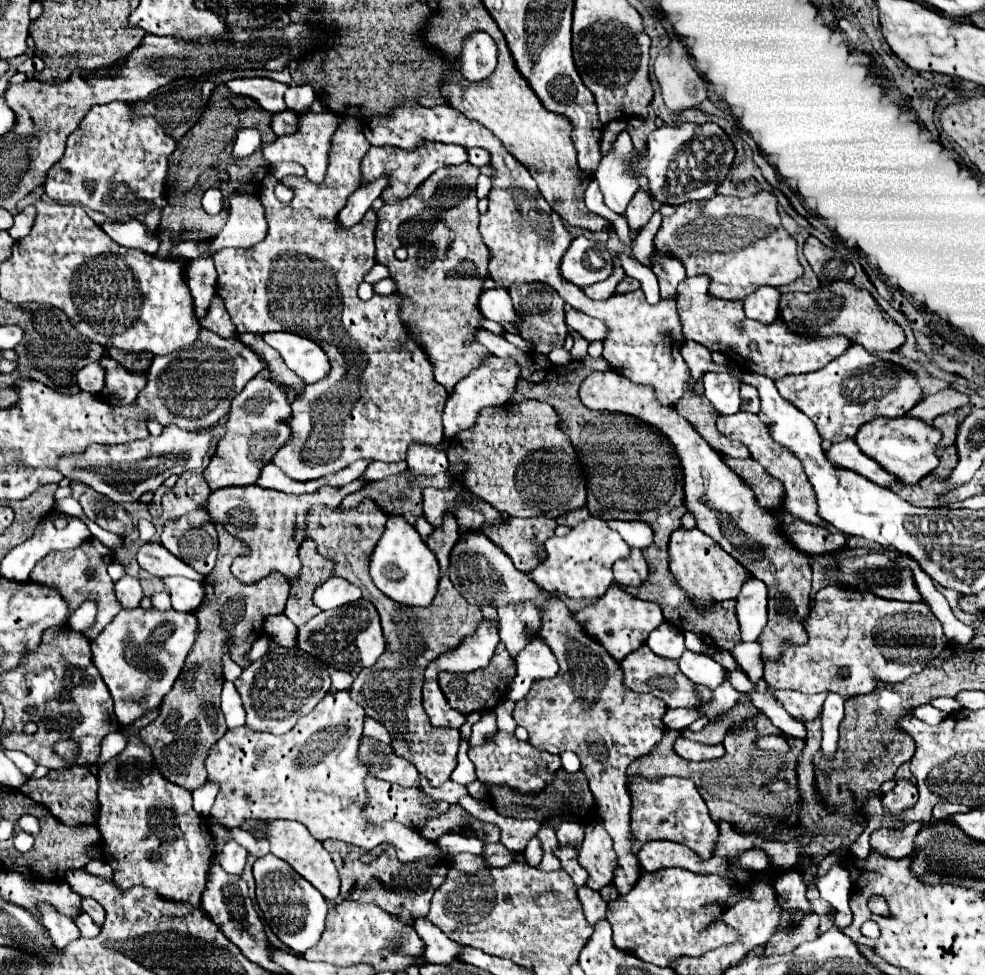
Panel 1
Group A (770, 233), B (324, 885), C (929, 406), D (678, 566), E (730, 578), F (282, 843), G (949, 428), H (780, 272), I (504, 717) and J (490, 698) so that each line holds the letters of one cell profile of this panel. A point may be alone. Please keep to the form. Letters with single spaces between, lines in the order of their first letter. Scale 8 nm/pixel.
A H
B F
C
D E
G
I
J

